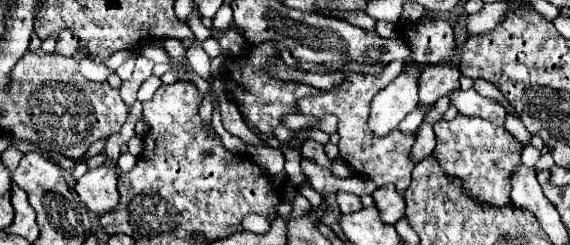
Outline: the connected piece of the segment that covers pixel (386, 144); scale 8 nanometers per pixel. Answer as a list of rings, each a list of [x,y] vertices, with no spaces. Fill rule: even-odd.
[[[392,61],[392,65],[386,67],[386,71],[382,75],[354,75],[350,73],[346,77],[346,81],[330,91],[324,91],[318,97],[306,97],[298,101],[298,109],[302,115],[326,115],[332,113],[340,119],[338,123],[338,133],[340,133],[340,155],[348,161],[348,165],[352,167],[352,171],[358,177],[364,179],[372,179],[376,185],[386,185],[386,183],[394,183],[398,187],[398,193],[404,193],[406,187],[410,185],[410,173],[414,169],[414,165],[408,161],[408,153],[414,145],[414,135],[404,135],[398,129],[392,131],[390,135],[376,139],[370,135],[366,121],[368,121],[368,111],[370,111],[370,101],[376,95],[376,91],[380,91],[382,87],[386,87],[396,75],[400,75],[404,63],[400,61]]]

